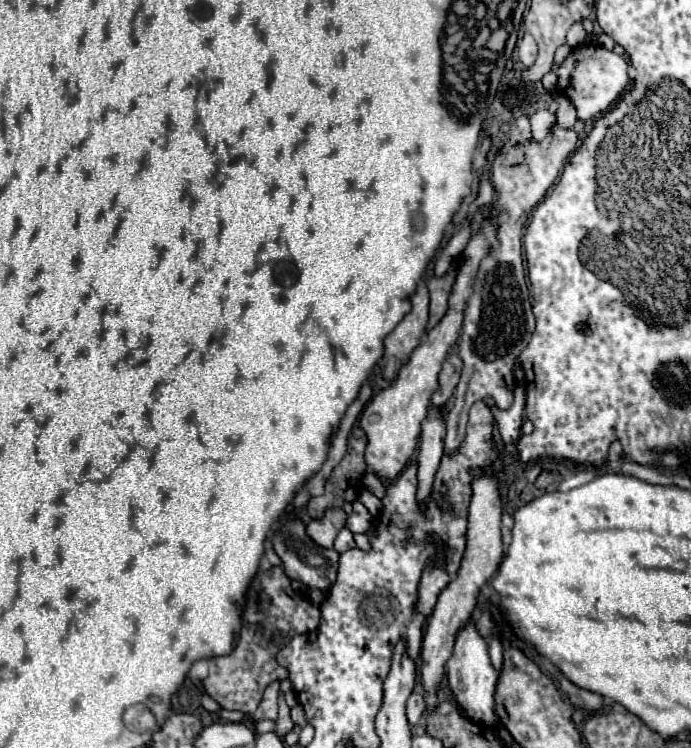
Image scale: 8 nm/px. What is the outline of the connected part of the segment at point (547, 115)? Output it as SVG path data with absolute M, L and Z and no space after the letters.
M548 108L536 110L536 112L530 116L530 126L532 126L534 138L536 138L536 140L542 140L542 138L548 134L548 130L554 126L554 122L556 122L556 114L554 114L554 112L550 112Z

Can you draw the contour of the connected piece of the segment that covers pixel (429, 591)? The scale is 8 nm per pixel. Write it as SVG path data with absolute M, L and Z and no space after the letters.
M430 562L420 578L420 586L418 586L418 598L420 602L416 606L420 606L420 612L424 616L430 616L434 610L434 604L438 600L438 594L448 586L450 576L444 568L434 566L434 562Z

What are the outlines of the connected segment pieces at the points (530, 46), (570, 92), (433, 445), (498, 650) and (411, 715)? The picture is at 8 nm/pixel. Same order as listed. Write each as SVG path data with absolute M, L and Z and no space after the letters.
M526 32L520 42L518 42L518 56L520 56L520 62L524 66L532 66L534 60L536 60L536 54L538 54L538 46L536 46L536 40Z
M598 44L576 46L562 66L554 68L554 72L558 74L558 92L576 104L580 120L592 120L606 112L632 82L628 76L628 62Z
M434 406L428 412L428 418L422 422L422 436L420 436L420 448L418 448L418 490L416 500L420 510L426 510L426 502L432 496L432 484L434 474L440 466L440 460L444 456L444 414L436 410Z
M498 638L490 640L490 660L496 666L496 670L500 670L500 666L502 666L502 642Z
M412 692L412 696L408 698L408 704L406 704L408 722L410 722L410 724L416 724L422 714L424 714L424 696Z

